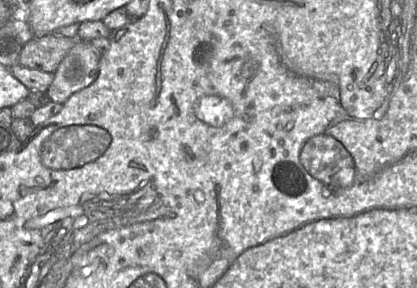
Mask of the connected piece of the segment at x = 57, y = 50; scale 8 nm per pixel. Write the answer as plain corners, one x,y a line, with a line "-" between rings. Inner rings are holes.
56,33
33,37
22,47
18,64
30,69
54,73
77,41
77,38

